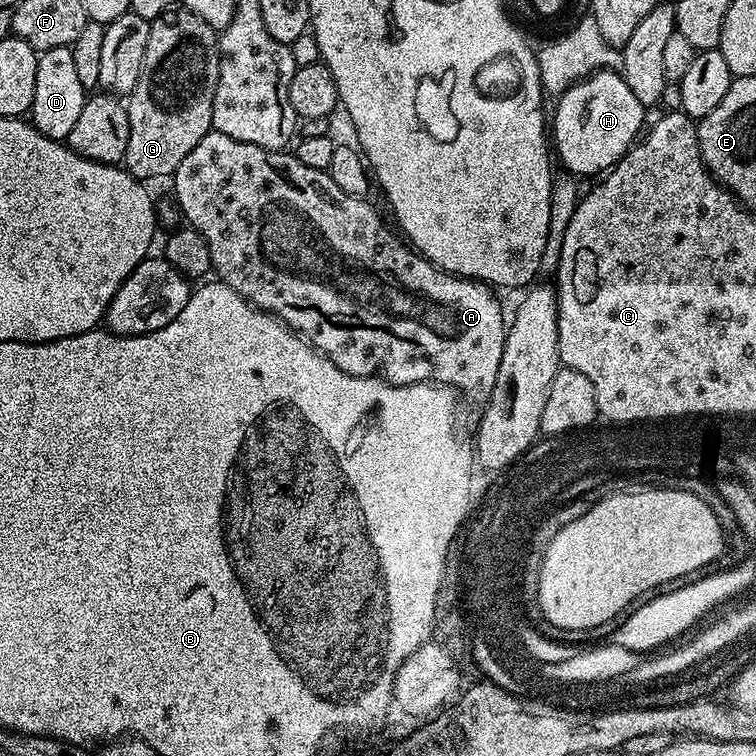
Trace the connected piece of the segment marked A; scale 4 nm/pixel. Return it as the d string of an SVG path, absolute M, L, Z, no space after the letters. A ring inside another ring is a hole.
M213 130L204 135L202 142L198 142L198 146L194 146L194 150L186 154L186 158L182 158L170 183L176 187L174 203L179 215L183 219L185 216L188 219L185 221L194 230L198 230L198 234L206 238L206 246L210 246L212 272L220 275L217 276L219 283L230 286L242 299L261 312L276 316L286 327L307 340L320 355L338 366L338 370L342 370L347 376L379 376L388 384L447 384L449 388L456 389L457 393L464 395L465 392L472 400L487 401L498 378L498 362L502 362L506 335L506 312L504 316L495 294L492 293L495 291L481 281L454 276L431 264L425 256L409 247L395 231L392 233L384 225L383 218L367 204L367 199L346 194L346 190L338 190L325 169L306 166L291 151L271 152L253 144L238 142Z

